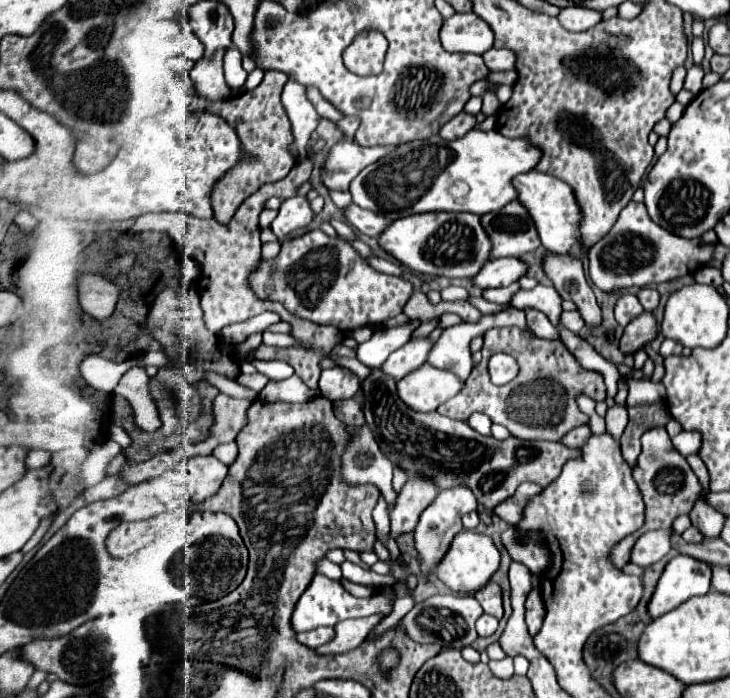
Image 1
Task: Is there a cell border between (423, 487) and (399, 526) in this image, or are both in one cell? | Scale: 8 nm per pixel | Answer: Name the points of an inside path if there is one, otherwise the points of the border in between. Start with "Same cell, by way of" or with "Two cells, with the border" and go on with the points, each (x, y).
Same cell, by way of (404, 510), (398, 520)

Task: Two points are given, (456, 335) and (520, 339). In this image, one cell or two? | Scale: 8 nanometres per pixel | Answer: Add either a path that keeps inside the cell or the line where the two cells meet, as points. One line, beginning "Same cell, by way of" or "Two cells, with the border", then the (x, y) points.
Two cells, with the border (482, 336), (488, 329), (496, 327), (515, 325), (521, 327), (522, 329), (528, 329)

